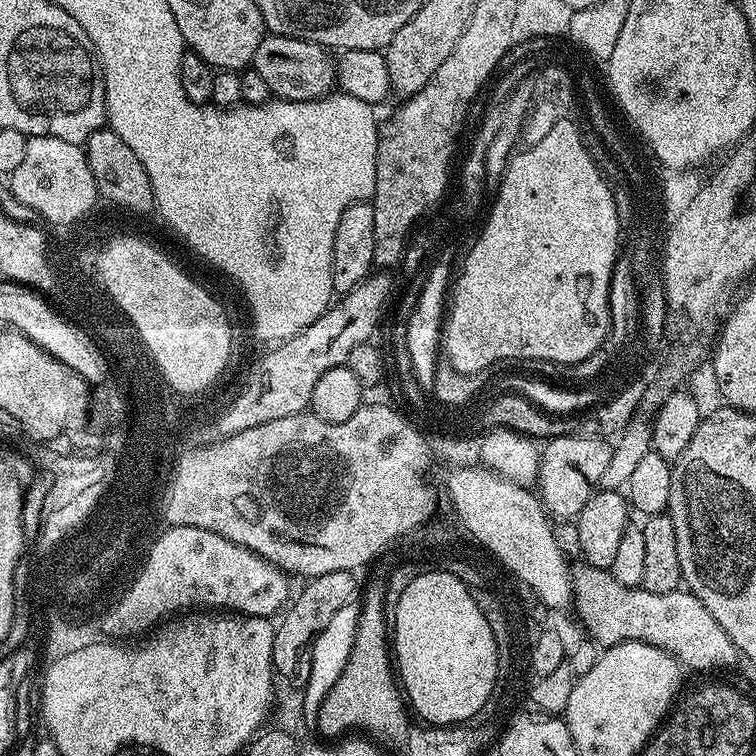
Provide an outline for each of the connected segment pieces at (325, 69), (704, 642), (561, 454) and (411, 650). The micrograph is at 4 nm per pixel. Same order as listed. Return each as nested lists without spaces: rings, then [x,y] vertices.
[[[276,33],[266,34],[258,44],[255,56],[252,59],[252,70],[264,79],[269,93],[281,100],[290,101],[312,101],[317,98],[329,95],[336,84],[335,63],[329,58],[327,49],[320,44],[311,43],[309,40],[290,38]]]
[[[583,566],[572,572],[572,604],[576,612],[580,615],[582,623],[588,627],[587,635],[591,637],[597,645],[611,646],[637,640],[646,642],[650,646],[658,646],[666,650],[680,661],[685,669],[693,668],[696,672],[716,672],[719,668],[732,668],[738,661],[738,653],[734,642],[718,626],[714,614],[702,606],[702,602],[696,595],[687,590],[677,590],[670,594],[650,594],[650,590],[645,588],[630,588],[622,586],[611,574],[611,571],[603,568]]]
[[[578,435],[556,436],[543,445],[540,453],[538,496],[553,517],[568,518],[580,513],[582,506],[586,506],[594,485],[602,478],[606,466],[610,466],[612,449],[610,445]]]
[[[433,576],[423,577],[417,584],[412,585],[412,589],[405,593],[404,600],[398,604],[398,636],[396,641],[400,643],[400,664],[404,664],[404,680],[408,680],[408,688],[412,688],[412,693],[407,696],[407,703],[410,705],[413,713],[417,712],[417,717],[423,721],[427,717],[431,720],[454,720],[480,708],[484,697],[488,697],[488,691],[491,688],[491,673],[494,667],[494,658],[492,656],[491,638],[486,634],[487,620],[481,618],[476,612],[474,604],[468,600],[468,596],[464,591],[456,585],[451,577]]]

